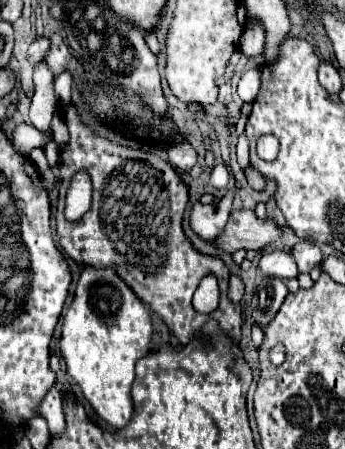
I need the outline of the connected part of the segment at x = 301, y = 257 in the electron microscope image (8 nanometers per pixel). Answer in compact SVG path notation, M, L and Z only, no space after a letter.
M299 241L291 249L291 255L293 255L293 259L295 259L297 267L299 267L299 273L309 273L313 267L321 265L321 261L325 259L323 251L317 245L309 243L309 241Z

